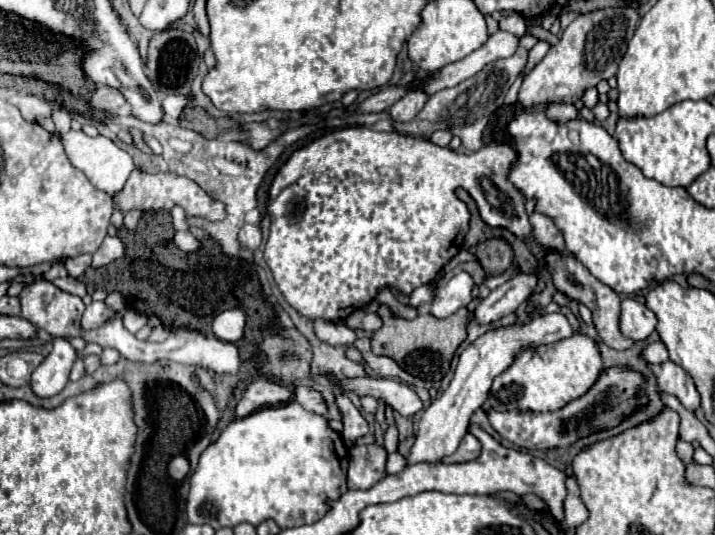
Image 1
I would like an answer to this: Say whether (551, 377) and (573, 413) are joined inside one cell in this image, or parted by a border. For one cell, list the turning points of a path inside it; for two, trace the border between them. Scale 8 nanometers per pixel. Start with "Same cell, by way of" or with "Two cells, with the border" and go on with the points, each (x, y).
Two cells, with the border (485, 411), (557, 411), (557, 409), (565, 407), (571, 401), (585, 395), (597, 382), (604, 368)

